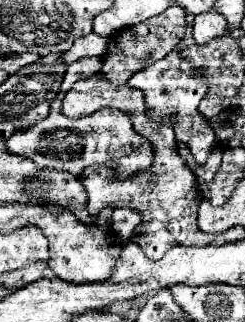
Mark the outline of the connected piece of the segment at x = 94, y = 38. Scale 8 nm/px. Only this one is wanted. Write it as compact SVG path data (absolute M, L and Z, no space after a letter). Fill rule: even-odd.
M94 32L89 33L87 37L79 37L79 41L75 41L69 51L61 53L59 63L71 65L81 57L103 57L107 51L108 40L108 37L99 36Z

